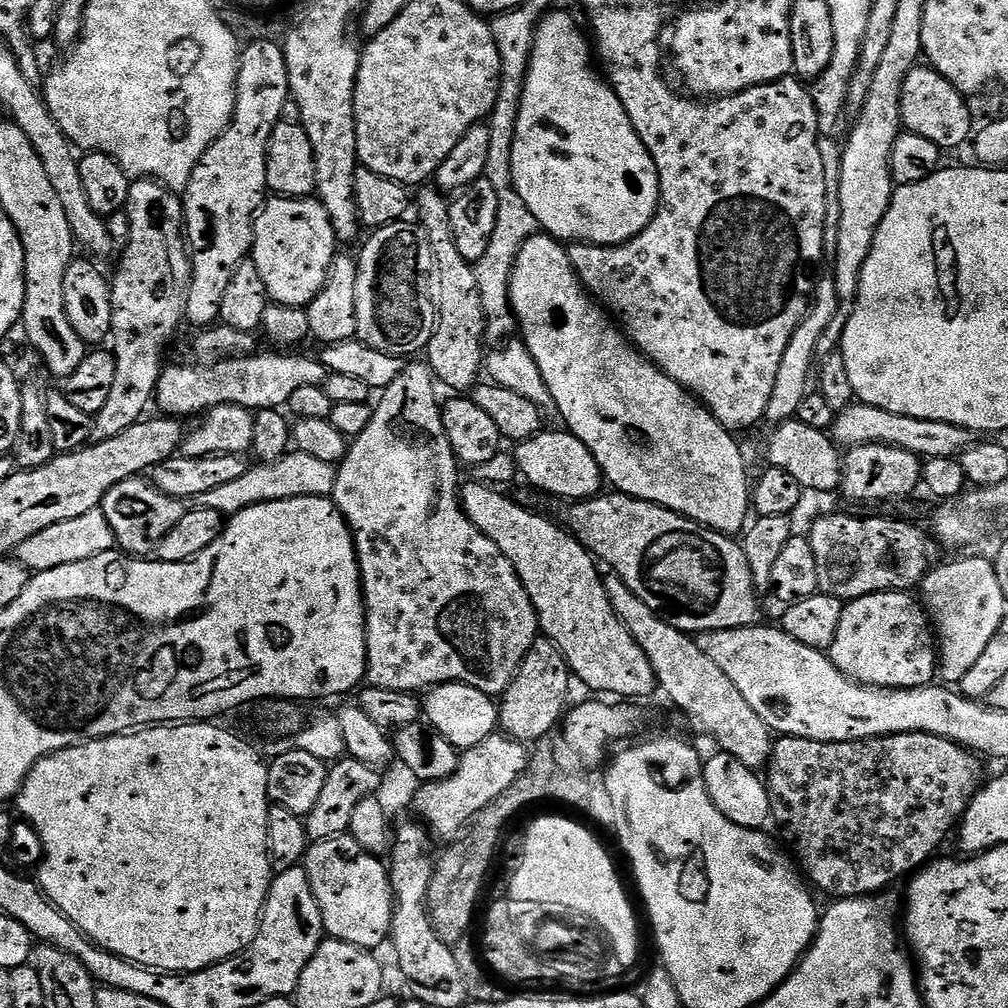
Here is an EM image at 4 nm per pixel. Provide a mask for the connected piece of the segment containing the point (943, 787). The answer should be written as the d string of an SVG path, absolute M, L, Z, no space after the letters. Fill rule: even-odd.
M903 732L893 736L876 736L873 740L847 740L837 744L823 744L817 740L797 736L780 736L772 745L772 757L768 759L766 765L772 820L780 823L780 828L788 839L787 847L795 863L802 869L803 875L809 881L812 879L822 891L829 892L832 898L856 898L861 894L880 894L885 891L884 887L887 884L900 879L903 881L909 874L925 867L939 853L936 851L943 846L944 839L951 832L953 835L954 829L963 821L964 811L970 806L972 797L982 784L980 764L971 758L976 759L960 745L943 740L941 736L932 736L929 732Z

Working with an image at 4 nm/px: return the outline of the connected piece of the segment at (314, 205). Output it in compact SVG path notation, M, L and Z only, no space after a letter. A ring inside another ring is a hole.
M278 196L257 212L250 259L262 274L271 303L295 308L308 305L322 290L337 255L336 231L319 200Z

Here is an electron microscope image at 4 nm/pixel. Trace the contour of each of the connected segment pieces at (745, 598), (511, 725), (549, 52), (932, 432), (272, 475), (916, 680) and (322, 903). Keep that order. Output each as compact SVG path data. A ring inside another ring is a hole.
M613 491L612 496L601 494L594 496L590 500L582 500L571 505L572 508L568 512L568 524L573 536L592 553L597 561L609 564L611 571L615 575L622 578L622 582L626 582L626 586L630 586L630 590L634 590L634 594L638 594L638 598L642 598L642 602L646 602L646 606L650 606L650 610L654 610L659 616L667 618L668 624L674 626L679 632L687 632L689 634L703 634L705 632L717 632L718 630L730 630L731 628L750 628L757 623L756 620L760 616L760 600L758 589L754 578L750 574L750 562L746 562L746 554L743 547L739 543L736 544L731 535L723 532L716 532L713 528L706 528L704 525L688 520L685 516L679 516L677 512L672 512L668 508L663 508L657 504L651 504L645 500L639 500L633 496L626 496L622 492Z
M537 638L532 644L532 649L528 651L527 658L520 663L520 668L516 672L515 678L510 682L510 686L499 697L499 727L502 729L503 735L521 742L535 742L542 739L547 732L553 731L561 723L566 712L564 703L568 700L568 680L570 681L568 664L562 653L556 649L556 645L551 640Z
M553 10L548 12L540 23L536 25L532 57L528 63L528 76L524 80L524 93L522 94L522 102L518 110L518 126L514 134L512 184L518 190L518 198L522 198L522 202L526 202L526 210L530 210L530 214L534 214L537 225L547 235L553 236L555 240L561 242L599 244L602 248L611 248L614 244L625 244L626 241L633 240L638 234L642 234L642 230L646 230L646 226L650 226L650 222L660 205L660 179L658 178L658 170L654 166L654 162L650 158L642 138L638 138L638 134L634 130L634 126L630 122L622 102L618 98L618 94L612 89L612 85L608 83L601 73L600 76L596 73L596 68L592 65L594 52L590 47L589 37L587 40L576 29L576 20L570 13L562 11Z
M853 402L845 412L837 415L834 425L834 439L837 445L843 446L845 449L857 448L859 444L889 444L890 446L898 446L902 450L910 450L915 456L932 460L959 457L960 453L972 447L974 434L970 430L966 430L962 426L954 426L950 422L934 422L922 418L910 418L902 414L890 414L890 410L878 410L869 404Z
M292 450L280 460L275 460L273 464L257 463L249 467L248 472L242 474L242 478L237 478L227 486L218 486L215 490L209 490L207 494L198 494L194 504L197 508L218 510L225 518L231 518L255 504L289 500L295 496L331 497L334 482L337 480L336 470L337 465L322 462L311 454L302 454Z
M875 592L847 601L830 649L834 666L850 679L874 688L922 688L933 683L938 676L938 641L927 611L914 597L907 592Z
M345 834L309 843L302 867L312 880L324 931L331 939L369 950L389 939L396 901L389 865L381 857L364 852L351 834Z

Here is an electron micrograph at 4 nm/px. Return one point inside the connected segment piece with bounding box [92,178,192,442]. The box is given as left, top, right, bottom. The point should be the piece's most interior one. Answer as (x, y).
(149, 293)

